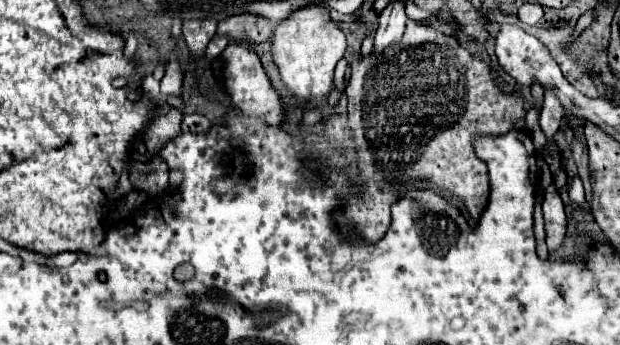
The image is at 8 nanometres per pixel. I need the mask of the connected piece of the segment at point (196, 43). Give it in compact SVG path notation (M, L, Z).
M204 19L204 21L186 21L182 27L184 41L192 53L192 57L198 61L204 55L206 45L216 35L216 21Z

